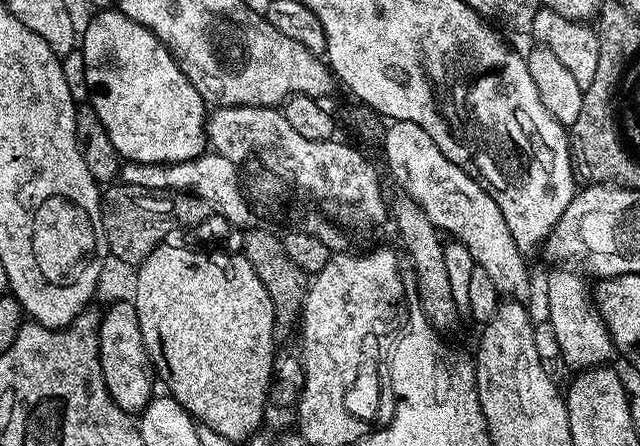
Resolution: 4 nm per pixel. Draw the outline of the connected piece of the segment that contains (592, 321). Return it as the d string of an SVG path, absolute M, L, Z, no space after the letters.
M556 267L548 277L548 313L546 319L554 327L558 347L562 347L562 359L569 370L599 369L613 364L618 354L616 344L596 309L596 302L590 292L590 285L583 281L577 270L571 267Z

